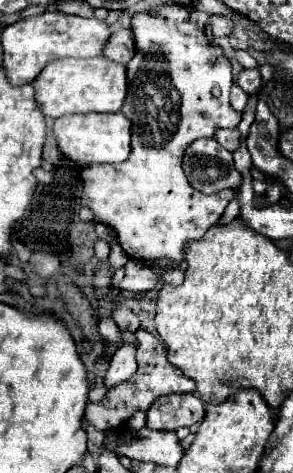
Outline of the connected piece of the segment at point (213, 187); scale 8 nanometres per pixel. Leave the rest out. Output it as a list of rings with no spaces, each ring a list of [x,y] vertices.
[[[214,137],[196,139],[188,145],[182,161],[190,185],[202,193],[218,193],[226,187],[236,189],[242,183],[240,173],[232,165],[232,153]]]

